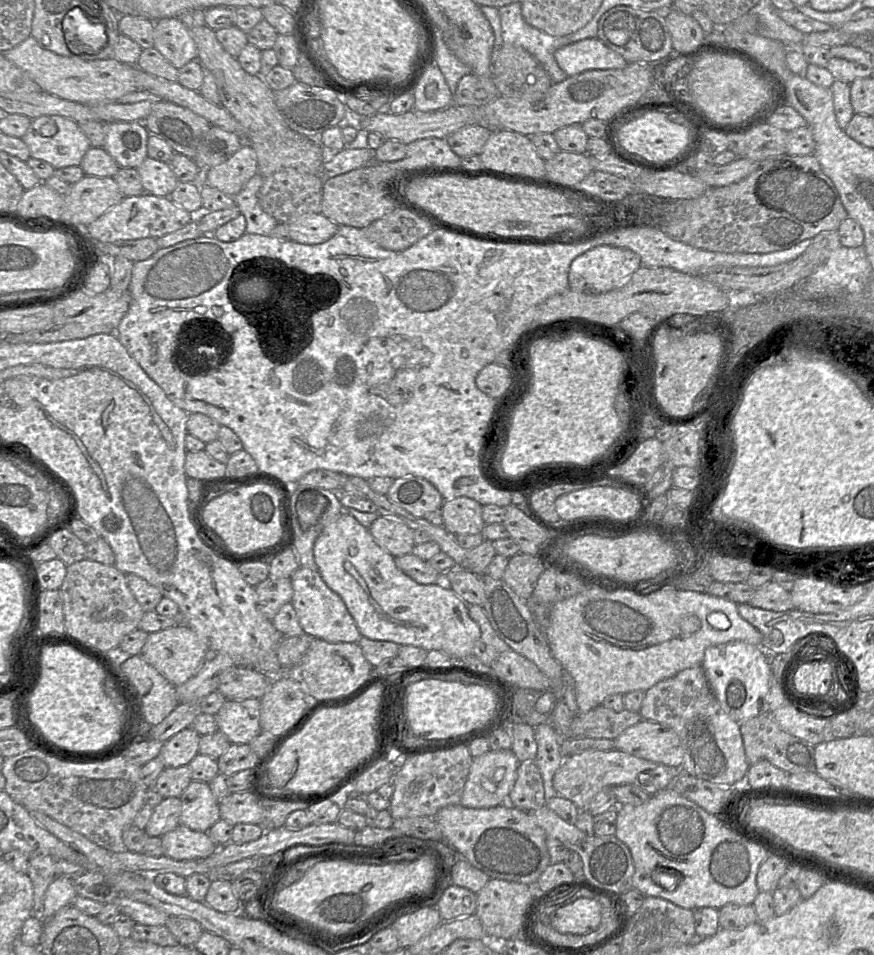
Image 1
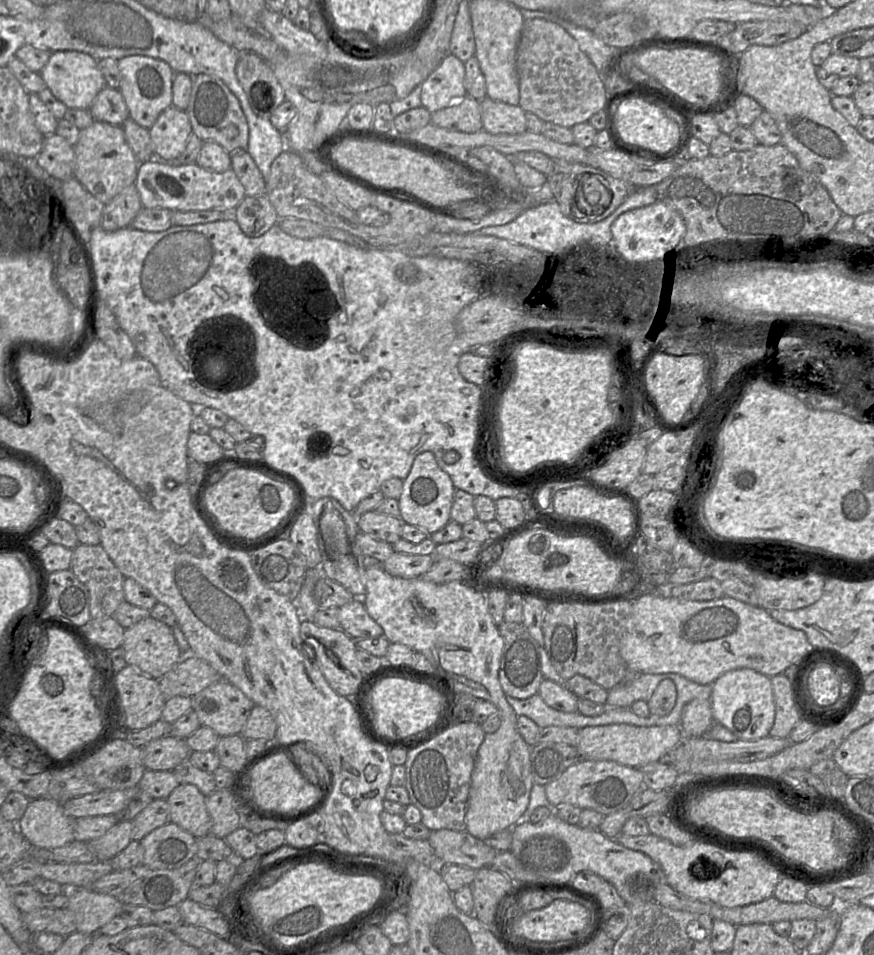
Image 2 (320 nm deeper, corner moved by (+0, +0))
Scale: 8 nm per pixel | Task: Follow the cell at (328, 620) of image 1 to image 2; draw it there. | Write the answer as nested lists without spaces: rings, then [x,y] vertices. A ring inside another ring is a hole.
[[[361,598],[339,607],[338,616],[340,629],[355,641],[383,635],[383,629],[369,616]]]

